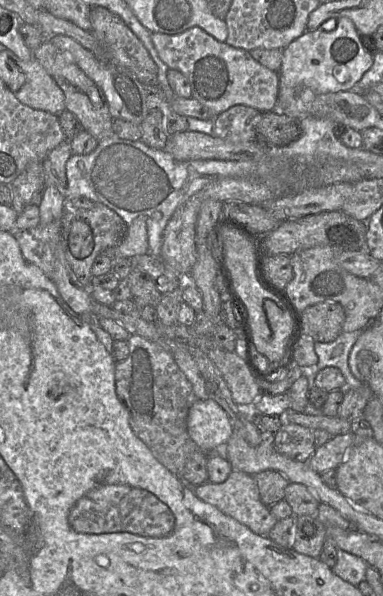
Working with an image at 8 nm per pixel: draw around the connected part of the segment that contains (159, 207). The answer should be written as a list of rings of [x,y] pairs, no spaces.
[[[113,135],[101,140],[90,154],[72,155],[68,159],[65,211],[70,207],[68,201],[85,197],[106,205],[128,225],[138,217],[144,218],[149,253],[160,257],[164,229],[181,205],[204,186],[224,178],[245,177],[257,167],[258,159],[178,161],[166,149],[154,149],[142,140],[130,141]]]

